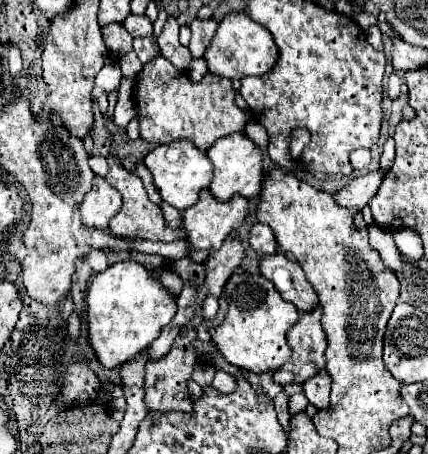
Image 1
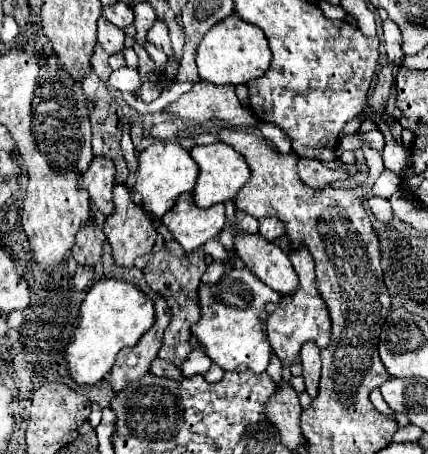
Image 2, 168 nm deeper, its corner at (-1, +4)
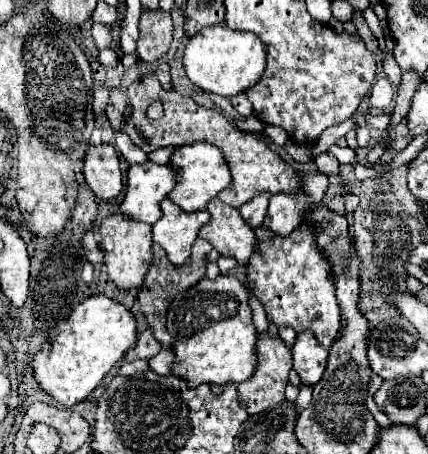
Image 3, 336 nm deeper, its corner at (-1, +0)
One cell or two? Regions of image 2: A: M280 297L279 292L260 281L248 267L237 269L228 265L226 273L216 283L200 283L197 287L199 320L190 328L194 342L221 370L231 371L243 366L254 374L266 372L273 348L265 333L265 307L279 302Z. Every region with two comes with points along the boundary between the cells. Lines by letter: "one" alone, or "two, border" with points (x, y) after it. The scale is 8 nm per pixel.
A: one

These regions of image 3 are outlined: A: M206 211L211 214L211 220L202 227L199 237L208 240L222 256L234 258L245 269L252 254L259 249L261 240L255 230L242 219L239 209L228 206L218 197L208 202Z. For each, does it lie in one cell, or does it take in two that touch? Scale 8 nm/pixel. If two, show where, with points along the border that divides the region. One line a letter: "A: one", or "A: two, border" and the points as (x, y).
A: one

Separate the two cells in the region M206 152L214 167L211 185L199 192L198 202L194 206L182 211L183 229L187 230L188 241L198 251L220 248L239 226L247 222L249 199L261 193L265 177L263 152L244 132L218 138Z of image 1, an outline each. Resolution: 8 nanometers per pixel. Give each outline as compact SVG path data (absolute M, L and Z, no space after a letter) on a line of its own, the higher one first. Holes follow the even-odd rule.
M244 132L218 138L214 146L211 146L206 152L214 167L213 179L208 190L217 200L224 202L230 200L235 194L242 194L245 198L250 199L261 193L265 177L263 152Z
M207 188L199 192L198 202L182 211L183 229L188 232L188 241L195 250L211 251L220 248L223 242L232 237L239 226L243 226L249 218L249 199L242 194L235 194L230 200L221 202Z

